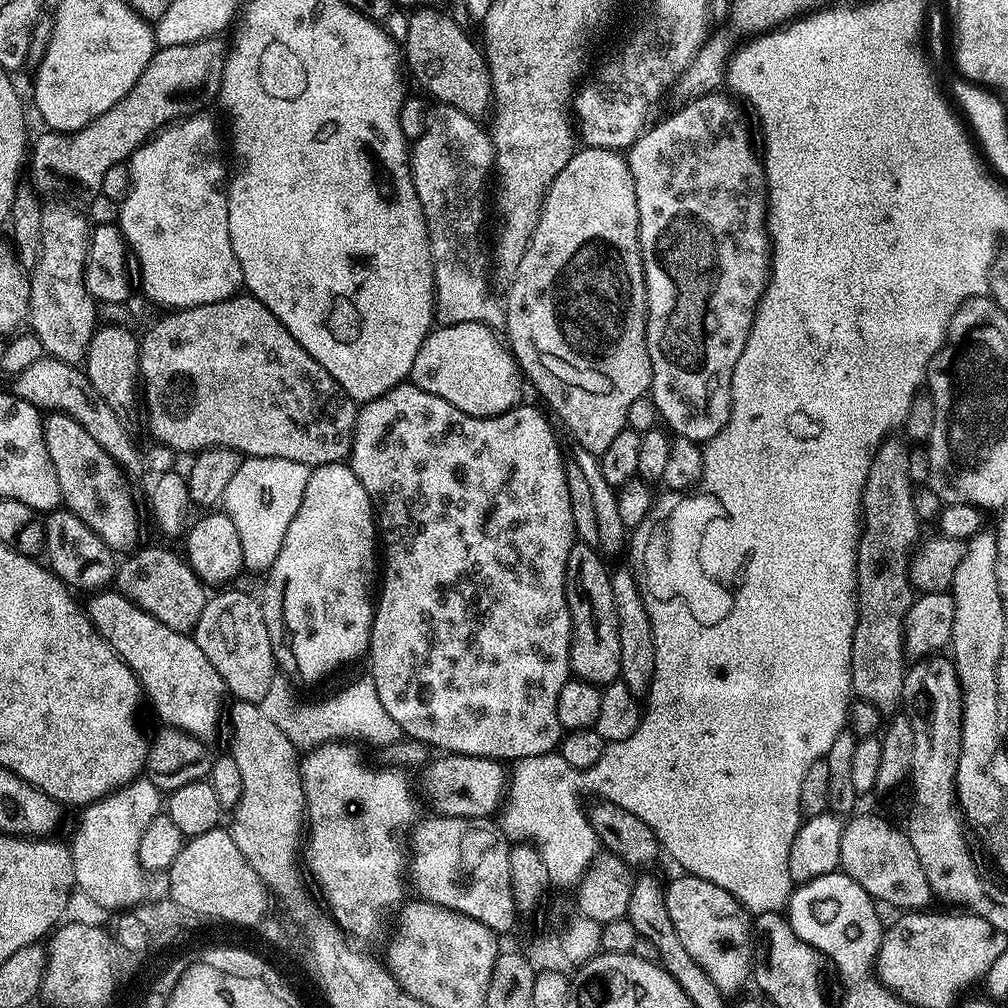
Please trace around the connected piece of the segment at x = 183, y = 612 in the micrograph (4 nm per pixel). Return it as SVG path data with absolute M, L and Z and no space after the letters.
M139 548L128 554L133 556L119 561L114 577L115 591L121 592L146 614L158 618L162 626L170 626L175 632L191 633L210 599L209 589L183 555L175 556L168 548Z

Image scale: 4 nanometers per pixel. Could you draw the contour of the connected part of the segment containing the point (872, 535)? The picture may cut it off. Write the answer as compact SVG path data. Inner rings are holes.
M885 439L874 454L860 499L860 541L856 543L856 625L852 639L853 693L878 706L882 714L895 713L904 695L904 616L914 599L910 565L922 528L921 520L914 514L914 486L907 477L909 451L903 448L905 445L899 439L892 439Z

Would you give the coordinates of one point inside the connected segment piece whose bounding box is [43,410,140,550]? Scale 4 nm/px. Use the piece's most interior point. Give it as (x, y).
(91, 485)

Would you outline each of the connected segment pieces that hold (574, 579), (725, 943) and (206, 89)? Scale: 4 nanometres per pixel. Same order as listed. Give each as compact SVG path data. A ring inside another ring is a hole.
M573 544L570 554L566 558L566 574L564 575L564 589L566 602L572 619L572 645L570 646L571 671L579 679L590 684L603 686L613 684L620 679L620 655L618 654L618 614L614 606L614 590L609 565L604 565L605 557L591 544Z
M680 874L677 880L672 880L664 888L666 910L670 914L670 922L674 922L674 930L682 946L686 946L690 958L710 974L710 982L718 986L718 990L725 994L736 992L744 983L749 983L752 975L752 929L749 913L726 890L714 886L714 882L706 882L706 878L698 878L687 874Z
M207 36L205 40L199 40L193 44L165 44L157 47L156 53L150 58L146 70L142 70L142 78L134 82L134 86L106 114L94 118L82 130L77 132L54 132L51 130L41 131L41 136L31 141L30 144L30 172L32 168L31 183L41 193L48 192L55 184L63 180L73 180L84 192L99 193L102 186L102 174L110 170L110 166L125 163L132 157L137 148L165 124L182 118L187 114L197 111L196 108L208 95L219 93L220 83L224 77L224 61L228 59L229 45L223 44L220 36Z

